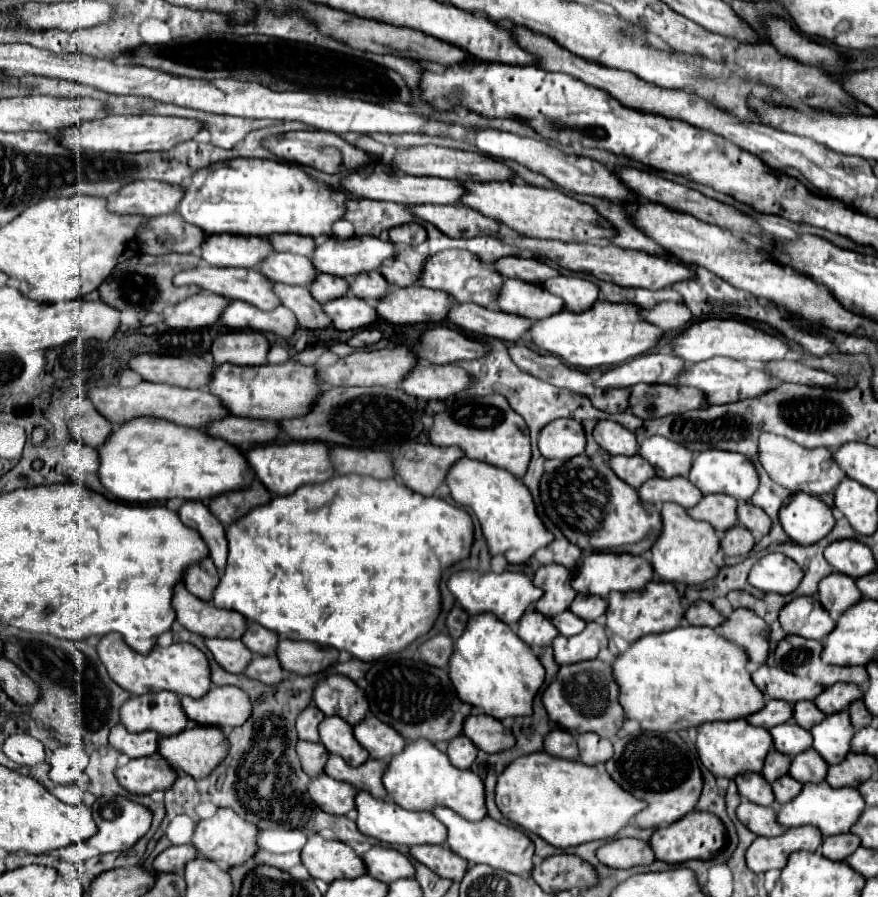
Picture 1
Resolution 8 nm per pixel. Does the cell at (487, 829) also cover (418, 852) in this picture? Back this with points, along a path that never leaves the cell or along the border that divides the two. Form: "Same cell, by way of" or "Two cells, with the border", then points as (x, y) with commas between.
Two cells, with the border (445, 845), (448, 845), (456, 854), (458, 854), (459, 857), (462, 857), (464, 858), (464, 860), (467, 860), (470, 863), (470, 867)

